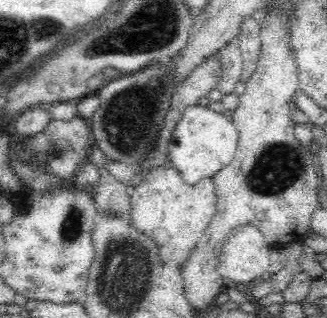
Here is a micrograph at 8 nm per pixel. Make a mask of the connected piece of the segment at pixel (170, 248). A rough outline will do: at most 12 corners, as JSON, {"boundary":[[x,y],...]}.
{"boundary":[[170,164],[130,190],[133,227],[183,263],[216,213],[212,177]]}

